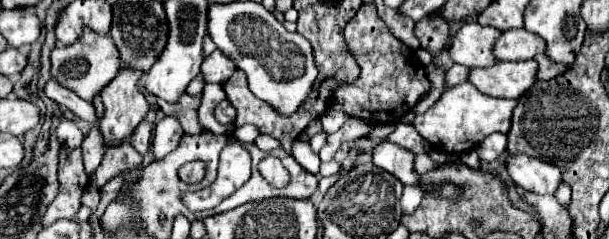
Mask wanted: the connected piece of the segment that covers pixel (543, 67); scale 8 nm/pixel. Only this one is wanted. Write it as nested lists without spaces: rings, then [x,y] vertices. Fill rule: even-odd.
[[[540,54],[534,58],[538,62],[538,80],[552,80],[558,74],[564,74],[566,70],[570,70],[570,64],[556,64],[550,62],[550,58],[546,58],[546,54]]]

